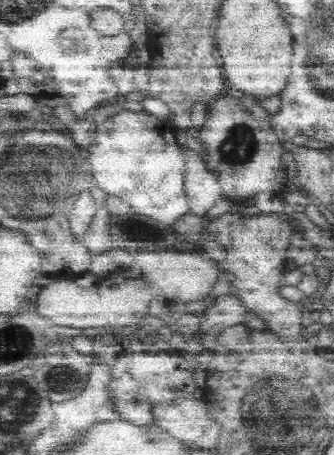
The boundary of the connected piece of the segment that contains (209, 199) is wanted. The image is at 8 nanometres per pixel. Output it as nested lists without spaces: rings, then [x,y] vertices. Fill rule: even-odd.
[[[184,149],[187,156],[188,174],[186,177],[186,194],[189,198],[189,207],[191,208],[191,214],[200,216],[207,220],[207,216],[211,210],[214,210],[216,204],[220,200],[224,200],[224,194],[222,194],[222,187],[217,178],[209,172],[204,160],[200,160],[199,156],[192,150]]]

